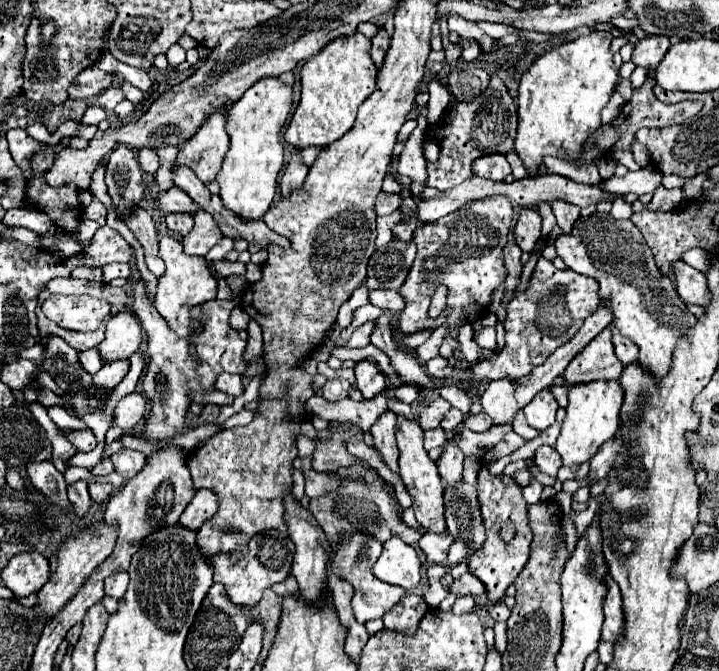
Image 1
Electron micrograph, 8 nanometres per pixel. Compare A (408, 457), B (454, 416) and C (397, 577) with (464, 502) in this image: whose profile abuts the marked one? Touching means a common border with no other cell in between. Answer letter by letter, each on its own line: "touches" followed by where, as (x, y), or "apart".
A: touches (444, 508)
B: apart
C: apart

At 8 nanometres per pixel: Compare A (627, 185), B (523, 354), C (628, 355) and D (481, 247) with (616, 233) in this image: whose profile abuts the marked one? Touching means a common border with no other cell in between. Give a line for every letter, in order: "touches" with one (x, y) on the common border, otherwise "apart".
A: apart
B: touches (588, 276)
C: touches (630, 339)
D: apart

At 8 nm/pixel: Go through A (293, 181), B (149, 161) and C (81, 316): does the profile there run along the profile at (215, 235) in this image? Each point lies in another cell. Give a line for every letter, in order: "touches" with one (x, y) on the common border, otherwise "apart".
A: apart
B: apart
C: apart

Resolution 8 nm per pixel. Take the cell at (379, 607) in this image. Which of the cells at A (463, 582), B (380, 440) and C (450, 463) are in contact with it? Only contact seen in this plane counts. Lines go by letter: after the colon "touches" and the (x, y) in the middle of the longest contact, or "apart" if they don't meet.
A: apart
B: apart
C: apart

